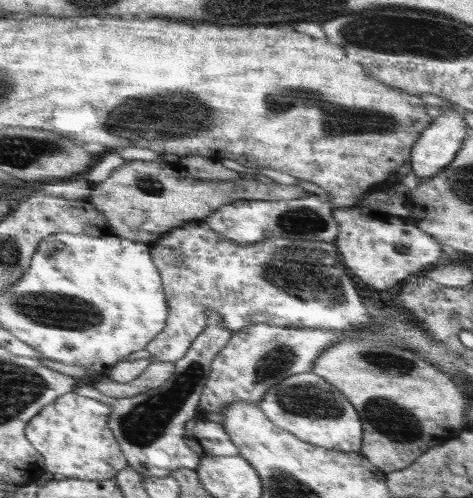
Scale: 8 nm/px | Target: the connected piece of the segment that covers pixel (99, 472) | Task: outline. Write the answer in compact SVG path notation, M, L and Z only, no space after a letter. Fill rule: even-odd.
M69 393L44 406L33 416L25 429L25 436L44 457L44 467L52 474L80 480L113 478L127 461L119 456L118 444L106 425L109 407L92 398Z

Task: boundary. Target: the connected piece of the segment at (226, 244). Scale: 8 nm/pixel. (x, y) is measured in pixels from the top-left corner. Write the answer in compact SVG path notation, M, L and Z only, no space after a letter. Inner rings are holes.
M192 220L180 228L174 228L166 234L162 234L158 240L154 240L150 245L151 256L154 258L156 266L158 266L162 288L164 289L164 295L166 295L166 301L168 301L168 318L166 318L166 326L164 330L160 330L160 334L156 334L154 341L146 346L150 356L152 356L151 363L156 362L170 362L176 363L179 359L184 358L186 352L188 352L189 346L192 345L192 341L204 331L206 327L206 307L218 311L222 315L222 325L228 327L232 334L236 331L243 329L250 324L266 323L279 327L306 327L306 328L318 328L318 329L332 329L332 330L350 330L350 328L373 328L374 319L364 306L360 293L354 287L354 281L352 281L352 274L347 266L343 263L340 257L337 246L328 242L318 241L299 241L290 240L290 238L266 238L262 242L256 242L255 244L244 244L244 246L238 246L236 242L212 232L208 228L208 224L204 224L203 220Z

